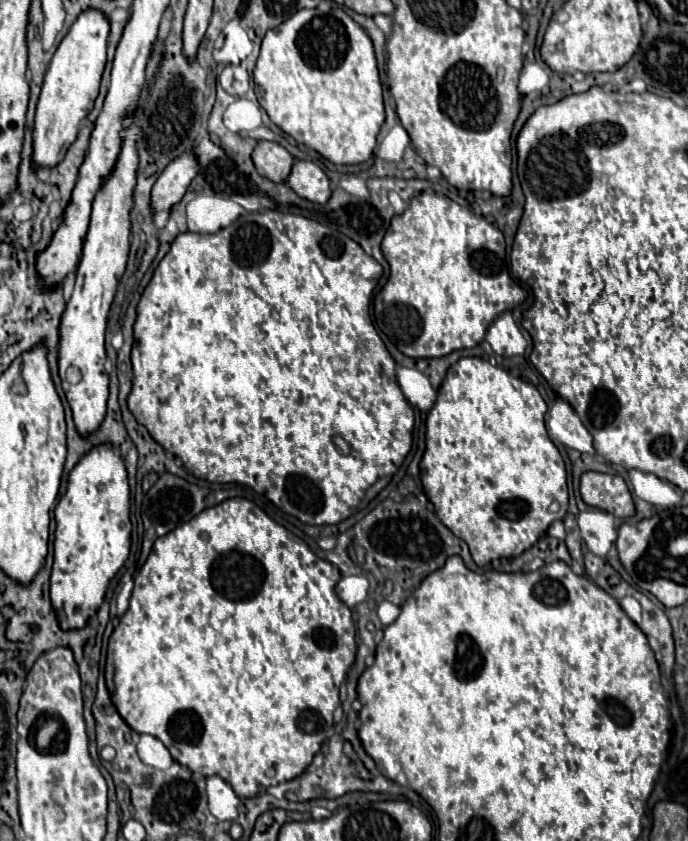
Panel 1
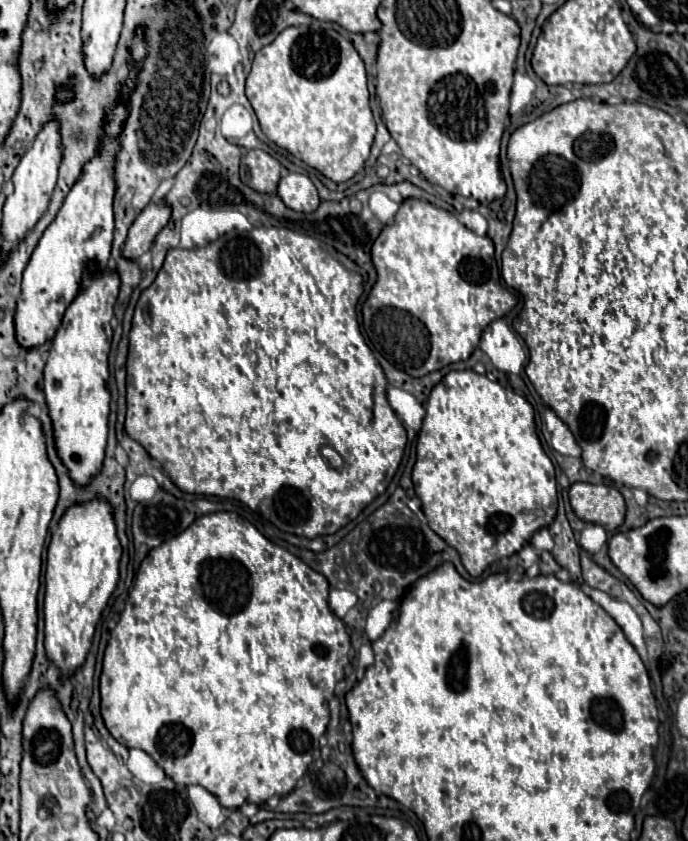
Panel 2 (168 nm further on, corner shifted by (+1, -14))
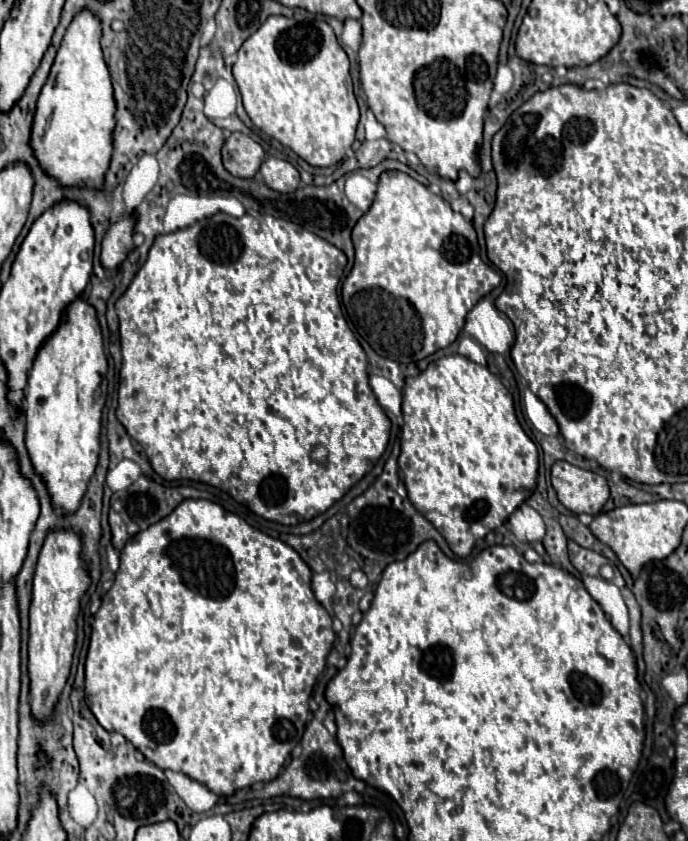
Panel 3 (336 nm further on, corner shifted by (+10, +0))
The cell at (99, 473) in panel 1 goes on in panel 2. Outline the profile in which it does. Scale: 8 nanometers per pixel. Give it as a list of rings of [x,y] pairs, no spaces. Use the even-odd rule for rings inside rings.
[[[93,498],[91,502],[77,502],[69,506],[61,516],[57,530],[51,536],[47,556],[47,572],[45,572],[45,650],[51,662],[55,662],[63,676],[73,674],[85,662],[85,656],[91,648],[91,640],[101,620],[101,614],[117,588],[119,582],[119,560],[121,560],[121,542],[117,538],[115,512],[109,502],[103,498]]]

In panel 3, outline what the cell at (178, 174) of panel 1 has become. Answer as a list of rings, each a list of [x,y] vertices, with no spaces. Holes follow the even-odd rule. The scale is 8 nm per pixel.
[[[126,216],[122,222],[110,226],[110,230],[102,240],[102,254],[100,254],[104,270],[116,270],[118,264],[126,260],[128,252],[134,248],[132,230],[134,230],[134,216]]]

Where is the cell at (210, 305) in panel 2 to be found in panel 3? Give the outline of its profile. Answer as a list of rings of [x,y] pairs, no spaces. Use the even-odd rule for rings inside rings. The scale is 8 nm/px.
[[[218,212],[206,220],[208,224],[196,222],[190,228],[156,236],[144,266],[136,272],[128,290],[116,300],[122,344],[116,418],[122,422],[128,436],[142,446],[154,472],[164,480],[194,480],[210,484],[228,492],[236,502],[246,504],[254,514],[266,520],[288,526],[298,524],[326,512],[338,498],[348,492],[348,488],[352,488],[354,482],[370,472],[386,450],[390,434],[390,420],[378,406],[376,396],[368,386],[366,354],[350,332],[338,302],[336,286],[344,272],[346,256],[342,250],[334,248],[320,236],[314,236],[306,228],[268,214],[244,214],[242,218],[234,218]],[[316,446],[324,446],[328,450],[326,464],[312,460],[310,454]]]

